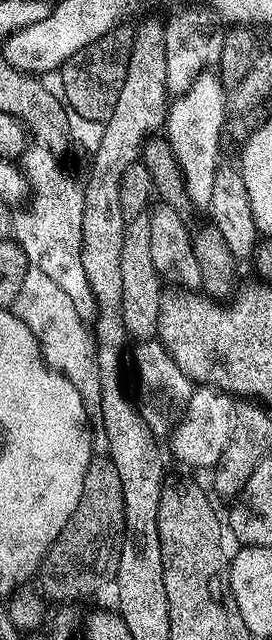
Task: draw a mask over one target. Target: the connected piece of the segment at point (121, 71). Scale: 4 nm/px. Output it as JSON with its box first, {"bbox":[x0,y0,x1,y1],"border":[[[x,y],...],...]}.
{"bbox":[60,25,132,123],"border":[[[117,25],[110,33],[98,37],[98,41],[86,45],[64,62],[60,72],[64,86],[63,102],[67,110],[100,123],[114,113],[114,105],[118,105],[118,93],[122,93],[122,81],[126,81],[126,65],[130,65],[132,32],[131,26]]]}

